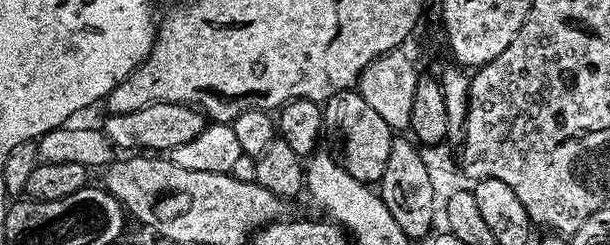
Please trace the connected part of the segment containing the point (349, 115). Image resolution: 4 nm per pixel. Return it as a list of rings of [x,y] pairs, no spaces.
[[[354,89],[343,90],[334,98],[328,98],[322,107],[323,120],[339,133],[343,141],[343,166],[353,176],[353,180],[361,180],[368,184],[377,184],[385,172],[385,163],[389,161],[389,148],[393,131],[385,119],[376,112]]]

